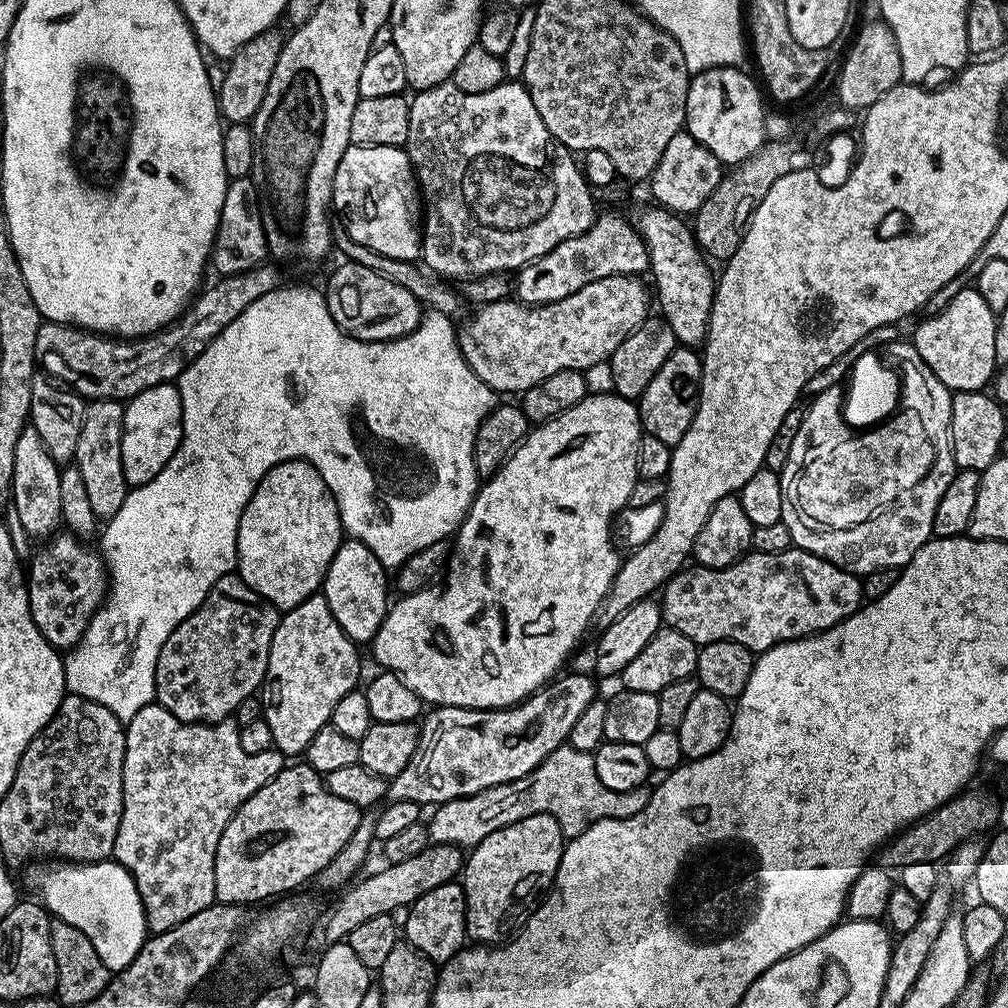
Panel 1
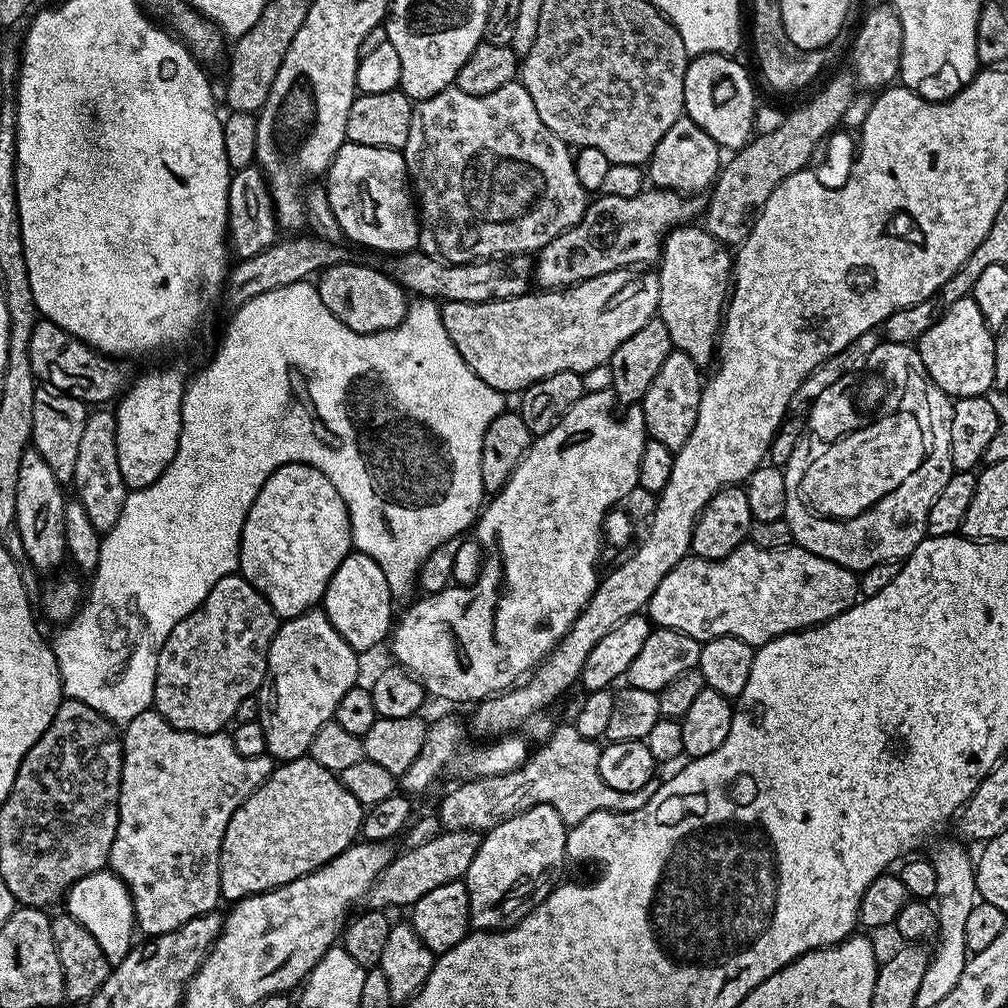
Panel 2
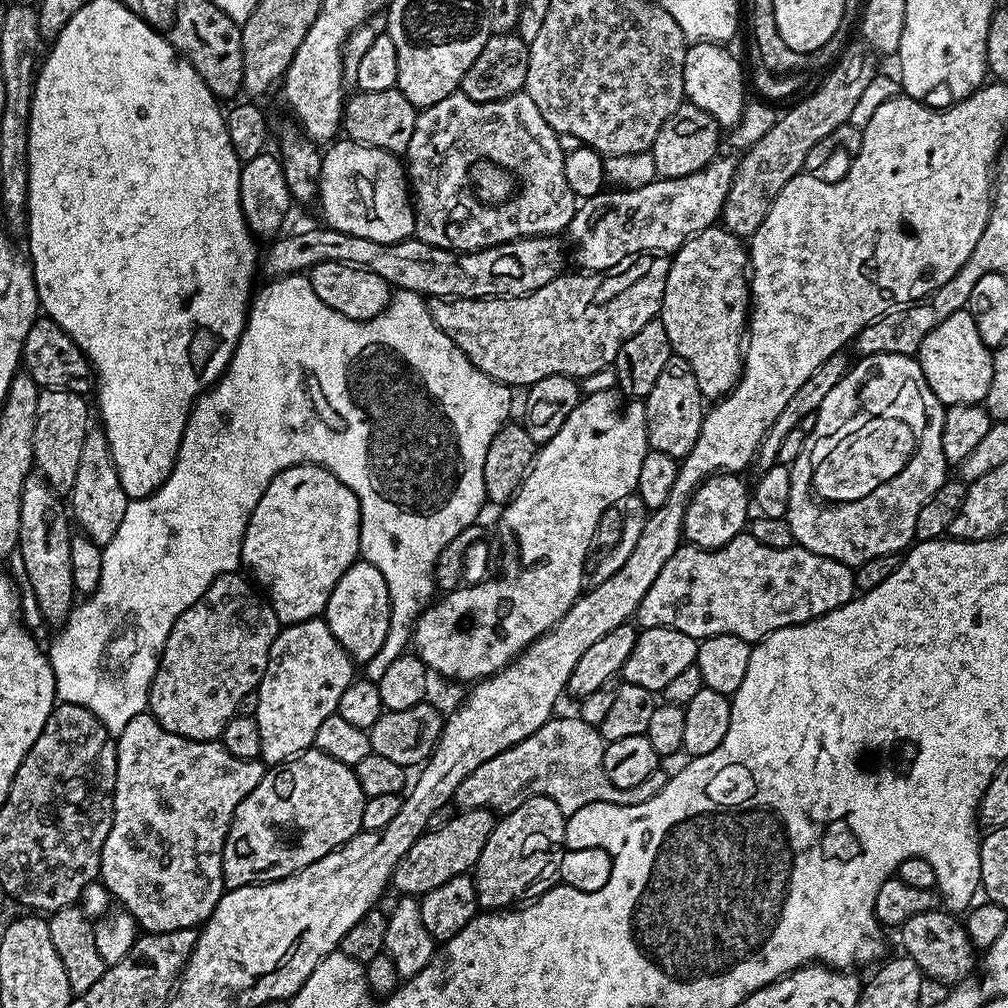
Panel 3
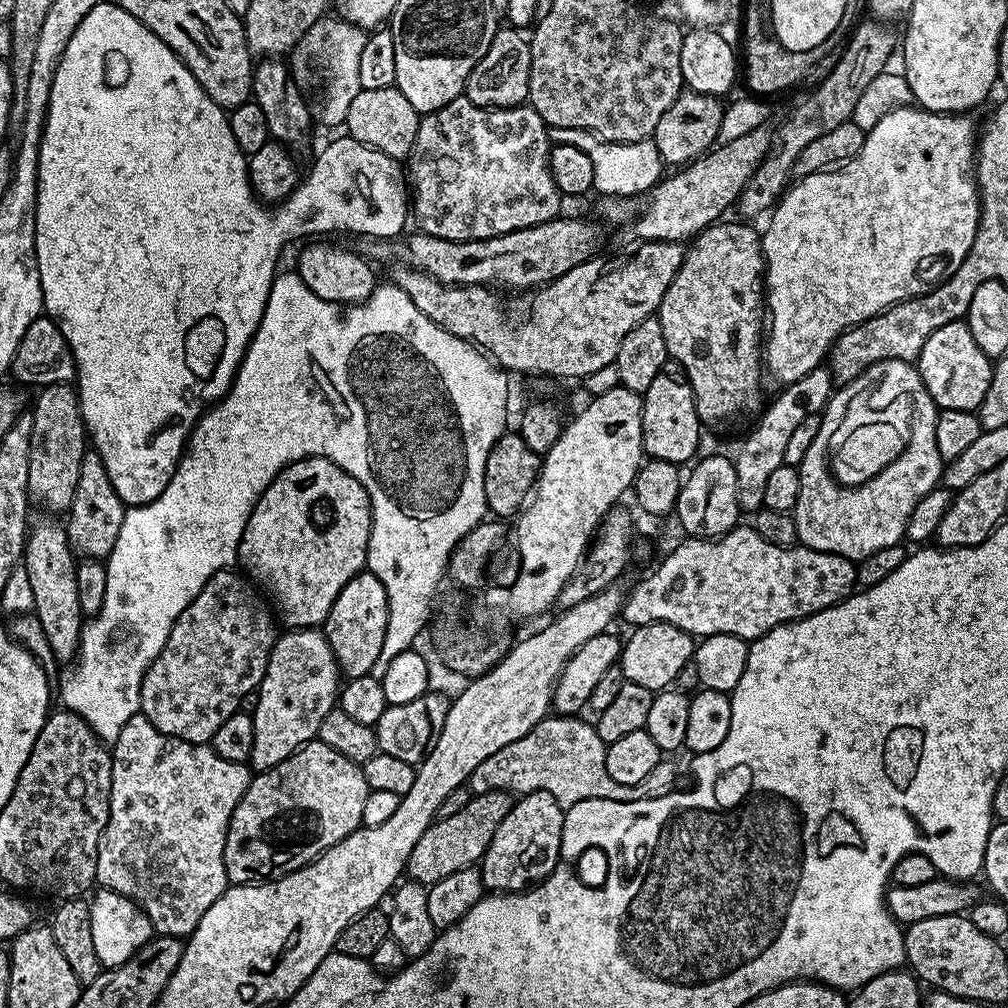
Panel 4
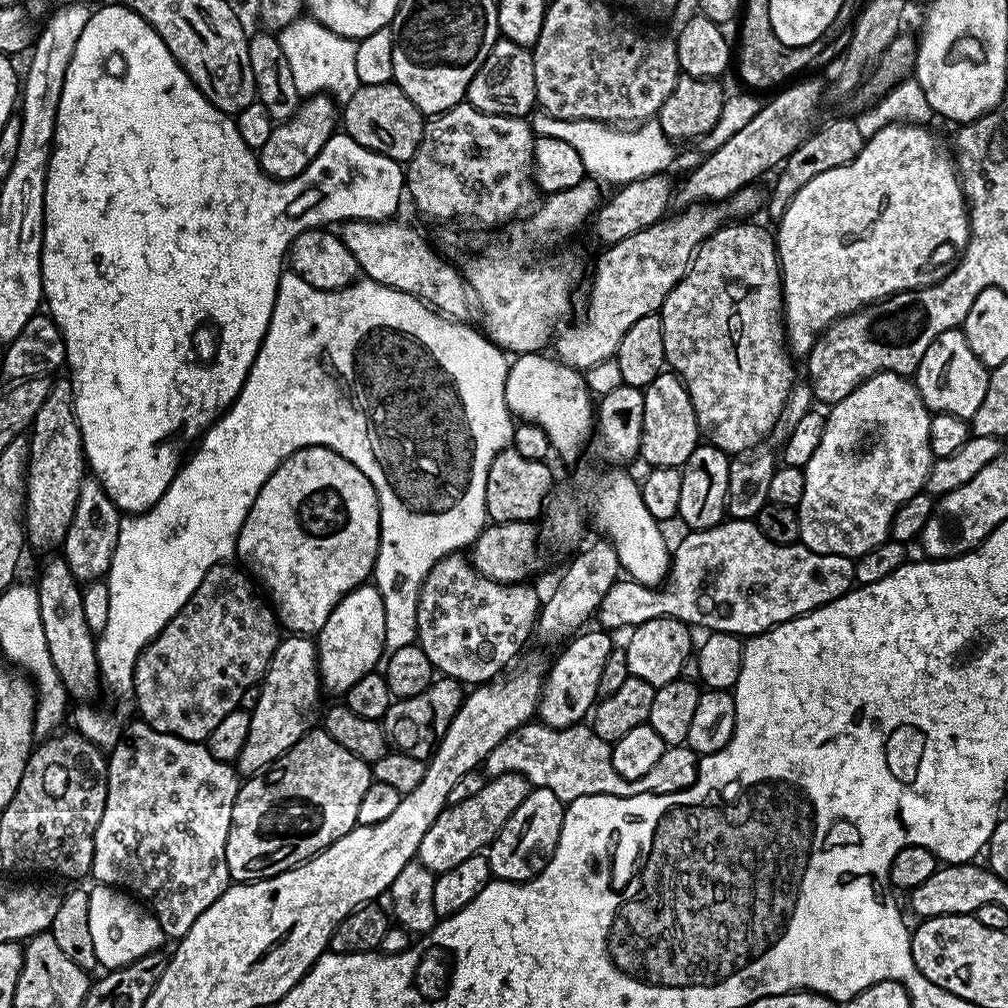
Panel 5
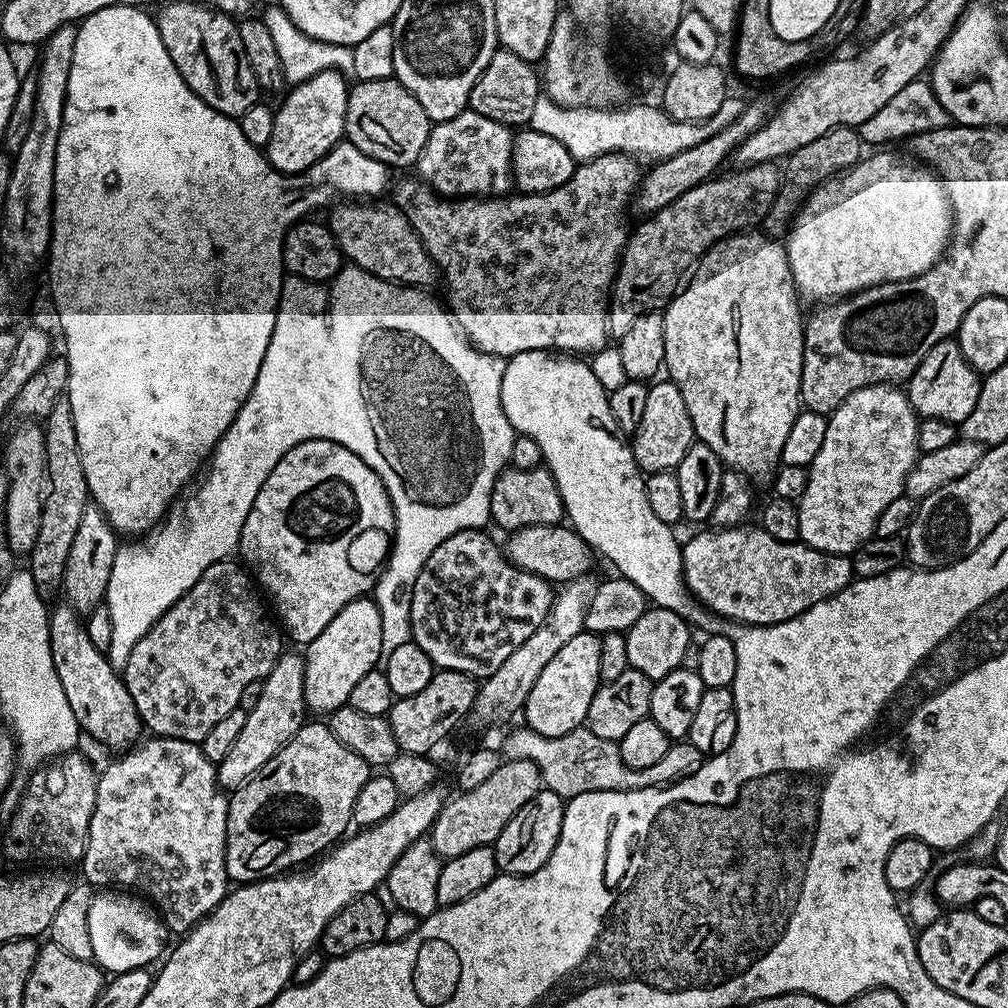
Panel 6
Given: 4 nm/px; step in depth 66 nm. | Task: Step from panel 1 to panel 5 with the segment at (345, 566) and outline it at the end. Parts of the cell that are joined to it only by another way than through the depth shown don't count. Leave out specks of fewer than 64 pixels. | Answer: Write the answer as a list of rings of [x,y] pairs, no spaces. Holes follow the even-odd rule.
[[[375,583],[360,584],[334,606],[330,618],[326,618],[326,626],[318,633],[318,667],[323,691],[346,694],[358,678],[373,671],[385,655],[385,638],[386,610],[382,594]]]

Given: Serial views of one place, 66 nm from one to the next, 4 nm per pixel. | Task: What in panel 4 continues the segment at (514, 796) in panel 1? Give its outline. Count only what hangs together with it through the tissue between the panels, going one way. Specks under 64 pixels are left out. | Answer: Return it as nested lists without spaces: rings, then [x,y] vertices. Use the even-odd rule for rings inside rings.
[[[552,714],[544,718],[538,726],[532,728],[519,739],[497,754],[492,754],[473,770],[468,777],[467,787],[476,794],[488,794],[494,790],[506,790],[521,796],[532,792],[546,792],[554,795],[560,808],[567,809],[582,800],[602,798],[610,801],[640,801],[663,795],[674,780],[676,768],[671,759],[661,759],[651,774],[638,784],[620,784],[614,782],[604,769],[604,756],[607,747],[604,740],[598,738],[595,727],[580,720],[581,717]]]

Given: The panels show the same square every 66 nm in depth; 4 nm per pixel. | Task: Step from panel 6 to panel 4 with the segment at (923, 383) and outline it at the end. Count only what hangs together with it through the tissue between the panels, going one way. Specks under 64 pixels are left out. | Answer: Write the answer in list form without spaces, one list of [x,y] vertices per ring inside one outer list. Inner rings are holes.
[[[964,320],[938,326],[938,330],[926,338],[926,346],[922,346],[918,357],[920,377],[937,409],[976,412],[982,398],[986,398],[986,390],[990,390],[992,365],[993,361],[978,350],[978,342],[974,342],[974,334],[970,334],[970,326]]]

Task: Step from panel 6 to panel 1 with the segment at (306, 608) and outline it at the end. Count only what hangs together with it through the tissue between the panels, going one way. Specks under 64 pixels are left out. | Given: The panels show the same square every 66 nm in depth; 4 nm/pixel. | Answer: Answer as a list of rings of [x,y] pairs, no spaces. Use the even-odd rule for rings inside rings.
[[[283,460],[260,480],[239,519],[236,539],[236,574],[277,610],[287,610],[306,602],[321,591],[330,562],[342,543],[342,529],[336,499],[322,474],[305,460]]]

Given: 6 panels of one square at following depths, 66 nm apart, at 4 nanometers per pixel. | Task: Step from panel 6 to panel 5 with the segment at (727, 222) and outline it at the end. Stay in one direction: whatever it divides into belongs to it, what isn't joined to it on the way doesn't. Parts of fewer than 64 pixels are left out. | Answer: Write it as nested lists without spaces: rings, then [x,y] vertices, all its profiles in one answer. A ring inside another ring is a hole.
[[[749,186],[746,188],[739,188],[733,196],[728,197],[727,200],[723,202],[701,202],[698,204],[689,204],[683,210],[675,216],[675,214],[669,215],[667,218],[660,221],[660,223],[650,226],[649,228],[643,228],[638,230],[638,234],[630,234],[630,238],[622,238],[622,242],[611,245],[604,253],[600,256],[600,261],[596,264],[596,273],[592,276],[592,293],[588,296],[588,309],[584,312],[584,320],[580,320],[577,324],[572,324],[567,328],[567,326],[561,327],[559,329],[558,335],[554,340],[554,348],[556,344],[556,352],[554,351],[555,359],[559,360],[561,364],[568,364],[572,368],[578,368],[581,370],[587,370],[598,366],[598,362],[606,362],[607,360],[613,359],[616,355],[616,348],[622,342],[622,338],[626,334],[626,330],[630,330],[630,326],[634,326],[634,322],[638,322],[638,318],[643,316],[650,316],[659,313],[660,307],[664,304],[664,299],[670,294],[670,290],[674,290],[674,286],[679,282],[681,278],[688,272],[688,265],[692,263],[692,258],[696,254],[697,248],[699,248],[700,243],[702,243],[705,238],[710,234],[714,234],[718,229],[727,221],[729,218],[752,218],[756,211],[763,209],[766,204],[766,192],[760,189],[760,186]]]

